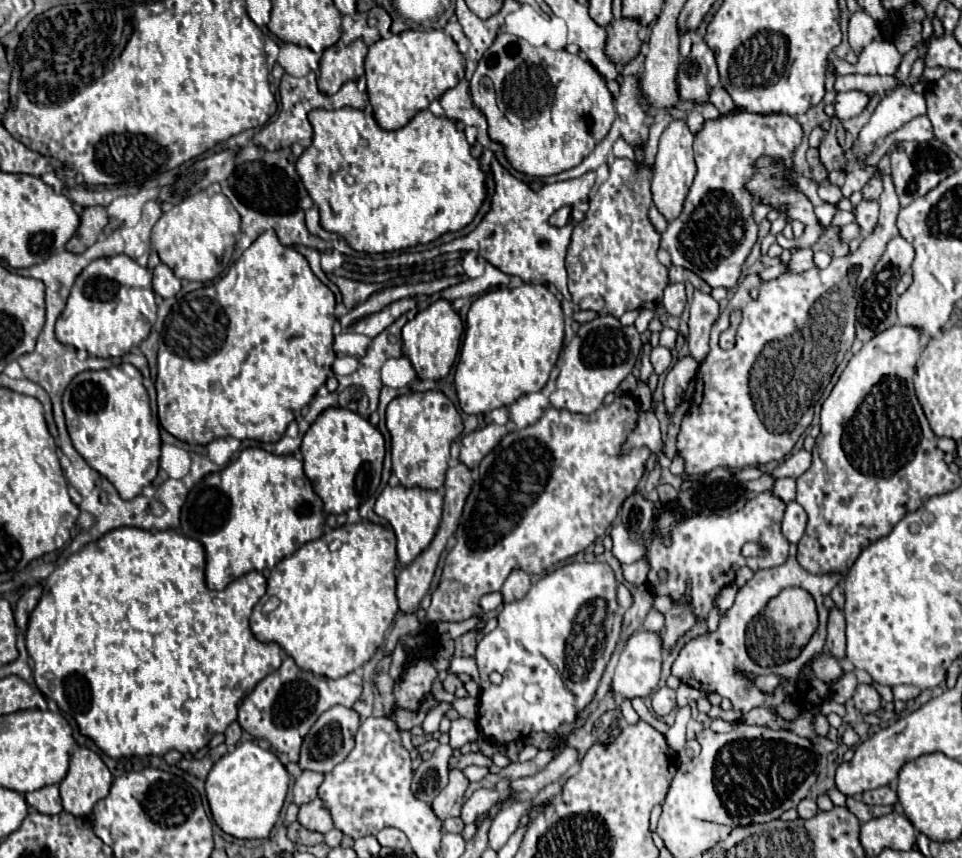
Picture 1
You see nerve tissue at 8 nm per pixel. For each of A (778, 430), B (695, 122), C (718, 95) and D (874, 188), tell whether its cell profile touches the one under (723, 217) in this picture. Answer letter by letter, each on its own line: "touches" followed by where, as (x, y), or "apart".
A: touches (737, 283)
B: touches (701, 129)
C: touches (729, 113)
D: apart

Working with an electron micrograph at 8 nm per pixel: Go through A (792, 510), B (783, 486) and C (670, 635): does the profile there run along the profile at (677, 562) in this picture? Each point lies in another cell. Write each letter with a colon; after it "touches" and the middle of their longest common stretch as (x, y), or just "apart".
A: touches (780, 526)
B: touches (778, 497)
C: touches (688, 605)

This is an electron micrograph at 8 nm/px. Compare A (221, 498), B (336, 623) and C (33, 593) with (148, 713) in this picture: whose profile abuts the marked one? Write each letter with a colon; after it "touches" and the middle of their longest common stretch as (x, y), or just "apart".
A: touches (205, 564)
B: touches (250, 626)
C: touches (34, 607)

